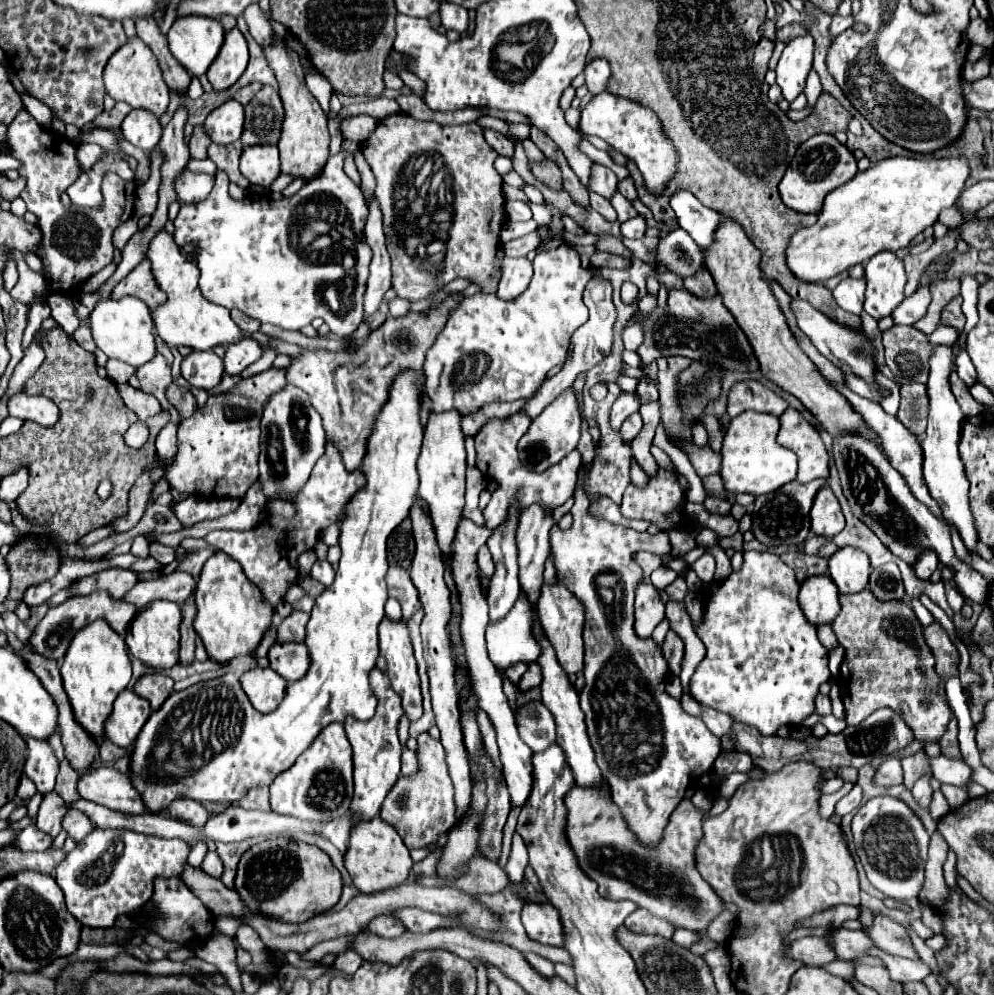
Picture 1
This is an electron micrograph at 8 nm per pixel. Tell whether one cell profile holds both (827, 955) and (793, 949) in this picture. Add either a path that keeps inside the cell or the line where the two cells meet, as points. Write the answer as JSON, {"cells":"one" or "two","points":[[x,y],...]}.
{"cells":"one","points":[[810,949]]}

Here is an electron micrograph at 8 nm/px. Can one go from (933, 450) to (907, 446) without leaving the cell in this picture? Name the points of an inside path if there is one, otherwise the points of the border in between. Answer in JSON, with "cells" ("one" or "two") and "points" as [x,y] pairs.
{"cells":"two","points":[[921,441],[920,444],[924,455],[922,464],[923,475],[931,497],[940,507],[942,518]]}

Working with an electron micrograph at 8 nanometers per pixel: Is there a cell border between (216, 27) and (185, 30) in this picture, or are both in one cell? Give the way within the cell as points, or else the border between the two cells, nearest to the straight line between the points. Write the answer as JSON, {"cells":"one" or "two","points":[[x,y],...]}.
{"cells":"one","points":[[212,23]]}

